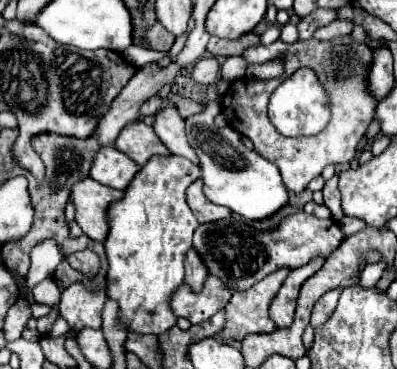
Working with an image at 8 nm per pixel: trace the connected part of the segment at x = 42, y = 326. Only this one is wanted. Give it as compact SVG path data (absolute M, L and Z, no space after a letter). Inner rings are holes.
M52 308L50 314L38 318L38 332L40 332L40 334L48 334L48 332L52 330L52 324L54 324L56 318L58 318L58 310L56 310L56 308Z

